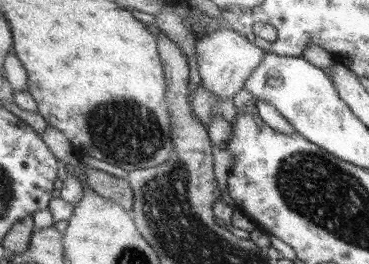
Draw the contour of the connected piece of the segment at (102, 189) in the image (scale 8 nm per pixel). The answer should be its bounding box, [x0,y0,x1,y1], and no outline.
[85,167,135,212]

